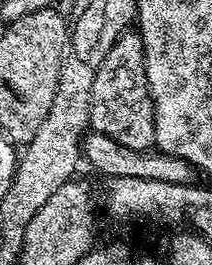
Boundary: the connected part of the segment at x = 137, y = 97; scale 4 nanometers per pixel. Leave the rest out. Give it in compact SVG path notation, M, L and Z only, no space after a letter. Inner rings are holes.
M128 31L120 35L117 43L109 47L109 55L101 59L97 76L93 79L93 91L89 103L90 128L109 135L118 145L150 150L155 143L153 103L145 75L145 55L138 32Z

